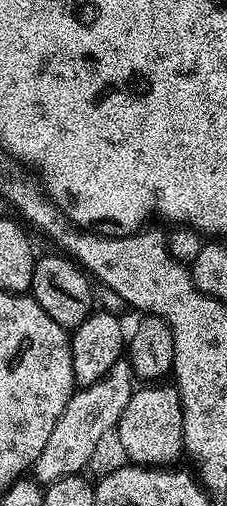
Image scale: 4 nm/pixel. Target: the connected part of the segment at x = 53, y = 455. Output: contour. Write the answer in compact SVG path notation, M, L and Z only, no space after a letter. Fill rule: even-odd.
M126 357L118 359L116 365L112 365L104 377L100 377L100 381L75 390L68 405L64 405L64 413L60 413L60 421L56 421L56 426L52 428L40 457L36 457L32 468L33 478L39 484L49 485L69 475L82 475L90 458L97 453L102 438L117 428L124 405L128 405L135 390L134 364Z

